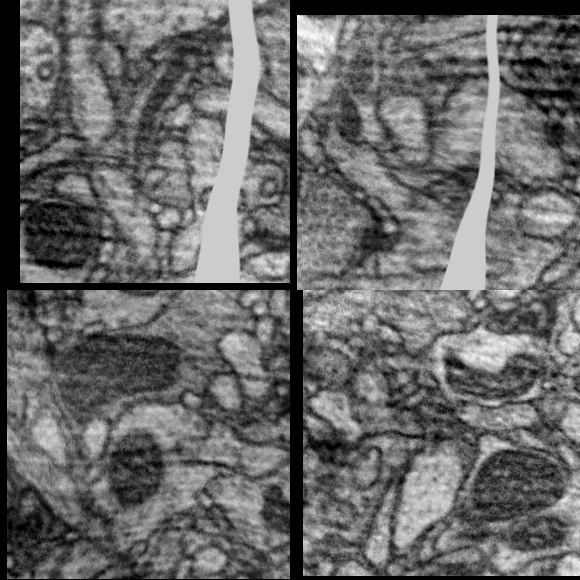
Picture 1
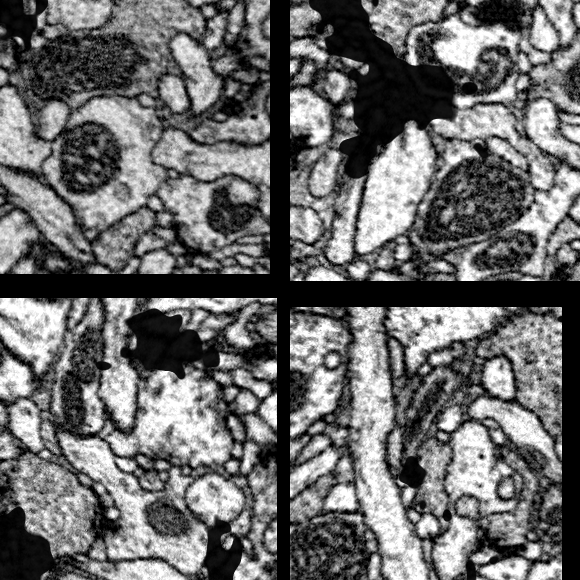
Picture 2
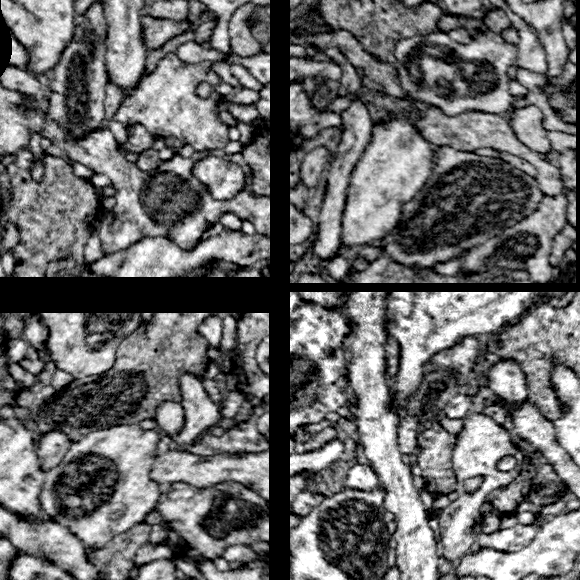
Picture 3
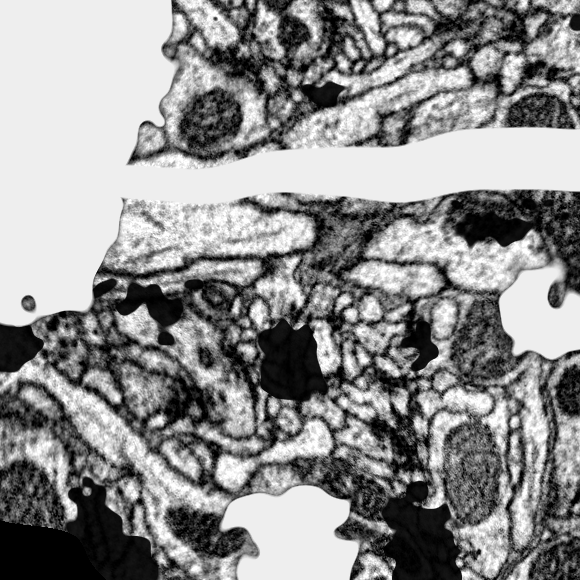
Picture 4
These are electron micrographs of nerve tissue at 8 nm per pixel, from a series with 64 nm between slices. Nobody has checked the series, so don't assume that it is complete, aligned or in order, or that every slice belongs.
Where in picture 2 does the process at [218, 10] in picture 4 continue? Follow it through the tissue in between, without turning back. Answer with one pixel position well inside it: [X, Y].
[206, 89]

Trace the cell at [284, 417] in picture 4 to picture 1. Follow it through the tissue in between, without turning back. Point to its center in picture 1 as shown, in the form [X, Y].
[464, 56]

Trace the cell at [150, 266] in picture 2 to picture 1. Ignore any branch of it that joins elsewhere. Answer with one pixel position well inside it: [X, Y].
[208, 561]

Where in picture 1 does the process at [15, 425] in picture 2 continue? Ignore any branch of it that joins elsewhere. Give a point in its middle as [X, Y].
[310, 141]

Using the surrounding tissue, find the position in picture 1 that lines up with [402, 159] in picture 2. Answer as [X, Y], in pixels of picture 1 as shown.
[438, 453]

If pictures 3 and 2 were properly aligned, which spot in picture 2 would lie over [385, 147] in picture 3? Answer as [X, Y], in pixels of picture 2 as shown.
[398, 145]

